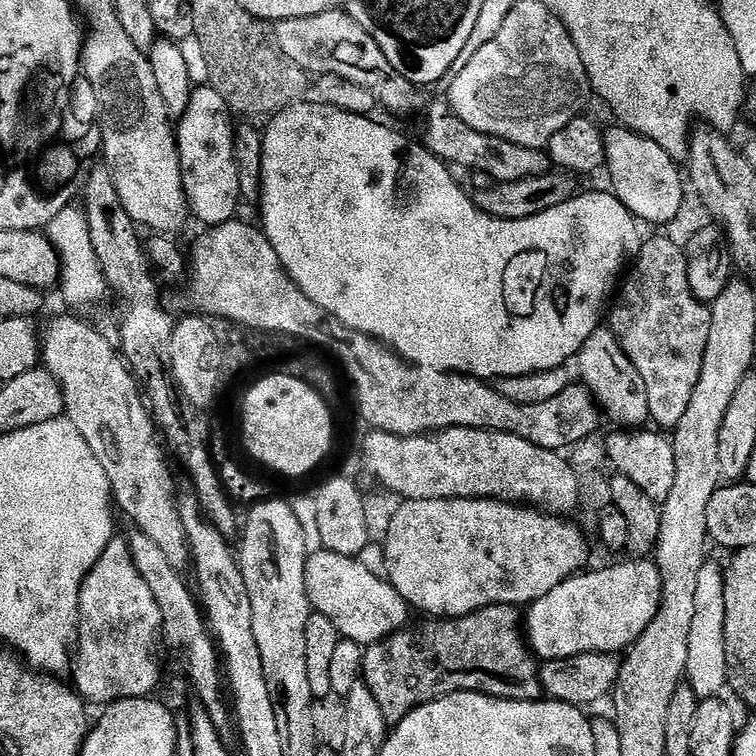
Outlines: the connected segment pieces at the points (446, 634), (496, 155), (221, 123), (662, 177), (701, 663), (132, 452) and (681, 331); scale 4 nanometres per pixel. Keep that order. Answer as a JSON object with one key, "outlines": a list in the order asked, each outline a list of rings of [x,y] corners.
{"outlines":[[[[495,604],[472,612],[469,616],[436,618],[424,623],[428,624],[421,628],[409,627],[397,632],[387,642],[369,644],[364,648],[362,678],[378,698],[378,706],[382,706],[382,714],[389,725],[399,724],[415,708],[421,708],[432,700],[441,700],[452,692],[482,692],[485,696],[496,696],[499,700],[541,699],[540,664],[522,631],[522,612],[519,607]]],[[[444,102],[429,106],[428,117],[424,120],[422,143],[428,151],[434,153],[445,164],[455,166],[457,169],[458,167],[469,168],[472,172],[481,172],[482,175],[489,176],[489,181],[498,184],[522,182],[524,178],[538,178],[545,176],[554,168],[547,151],[518,146],[514,142],[506,142],[502,138],[482,134],[466,126],[462,118],[452,115],[449,105]]],[[[200,86],[193,91],[190,106],[186,108],[186,114],[178,121],[176,128],[176,145],[182,166],[182,186],[188,199],[188,210],[195,219],[197,216],[204,226],[225,224],[237,219],[239,212],[236,211],[242,208],[242,197],[238,186],[238,162],[234,156],[236,128],[232,121],[234,121],[233,112],[221,94],[211,86]]],[[[615,126],[616,128],[607,129],[604,132],[604,141],[606,142],[606,173],[612,179],[610,191],[613,196],[622,202],[622,206],[626,206],[626,210],[630,210],[637,221],[648,224],[668,224],[680,211],[684,208],[684,188],[686,192],[686,176],[682,171],[681,165],[673,160],[670,154],[666,154],[666,150],[662,150],[662,146],[658,146],[658,142],[654,142],[650,138],[646,138],[637,132],[631,132],[629,128],[623,126]]],[[[706,562],[698,574],[698,594],[694,598],[694,622],[690,626],[690,658],[686,682],[701,700],[719,697],[728,684],[726,666],[726,598],[724,597],[725,569]]],[[[60,316],[48,329],[43,329],[42,364],[62,386],[64,416],[74,422],[78,434],[86,438],[86,446],[94,450],[94,458],[102,462],[102,470],[106,470],[106,478],[110,478],[115,507],[119,511],[121,508],[136,523],[138,531],[154,541],[162,554],[166,554],[170,566],[187,569],[192,562],[192,551],[188,549],[188,535],[180,517],[176,484],[168,469],[169,457],[158,435],[158,425],[142,395],[141,385],[115,343],[108,341],[98,329],[91,328],[86,321],[76,316]]],[[[656,236],[653,240],[645,239],[631,268],[623,277],[622,287],[619,289],[620,297],[619,292],[615,297],[616,305],[615,300],[611,305],[613,308],[610,327],[637,367],[638,374],[642,374],[642,382],[646,382],[648,415],[651,423],[660,430],[674,430],[678,422],[682,422],[682,414],[686,414],[686,406],[690,406],[694,386],[698,386],[698,378],[702,374],[702,362],[706,358],[706,338],[710,338],[712,310],[709,305],[694,298],[694,290],[690,290],[685,249],[681,245],[679,248],[670,237]]]]}

